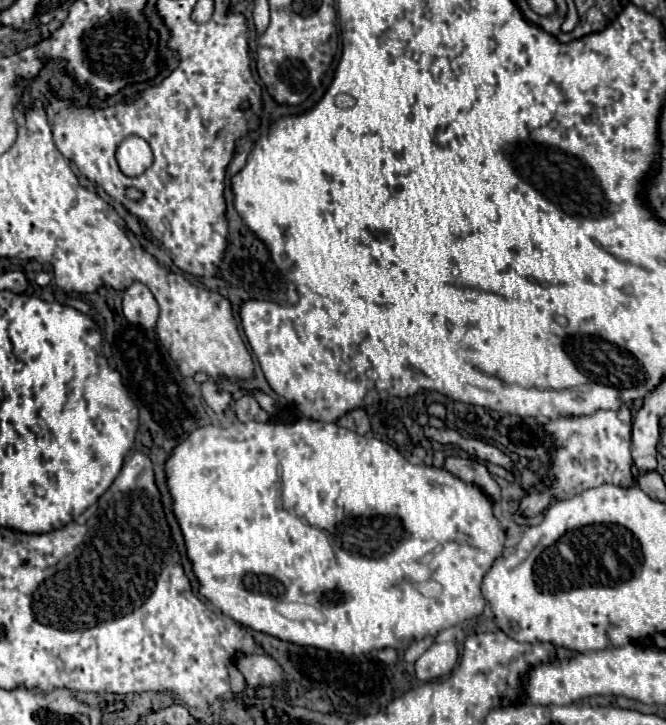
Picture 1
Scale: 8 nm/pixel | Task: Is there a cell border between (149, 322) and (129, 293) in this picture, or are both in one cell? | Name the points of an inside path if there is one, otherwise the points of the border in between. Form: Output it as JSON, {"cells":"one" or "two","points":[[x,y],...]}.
{"cells":"one","points":[[147,314]]}

